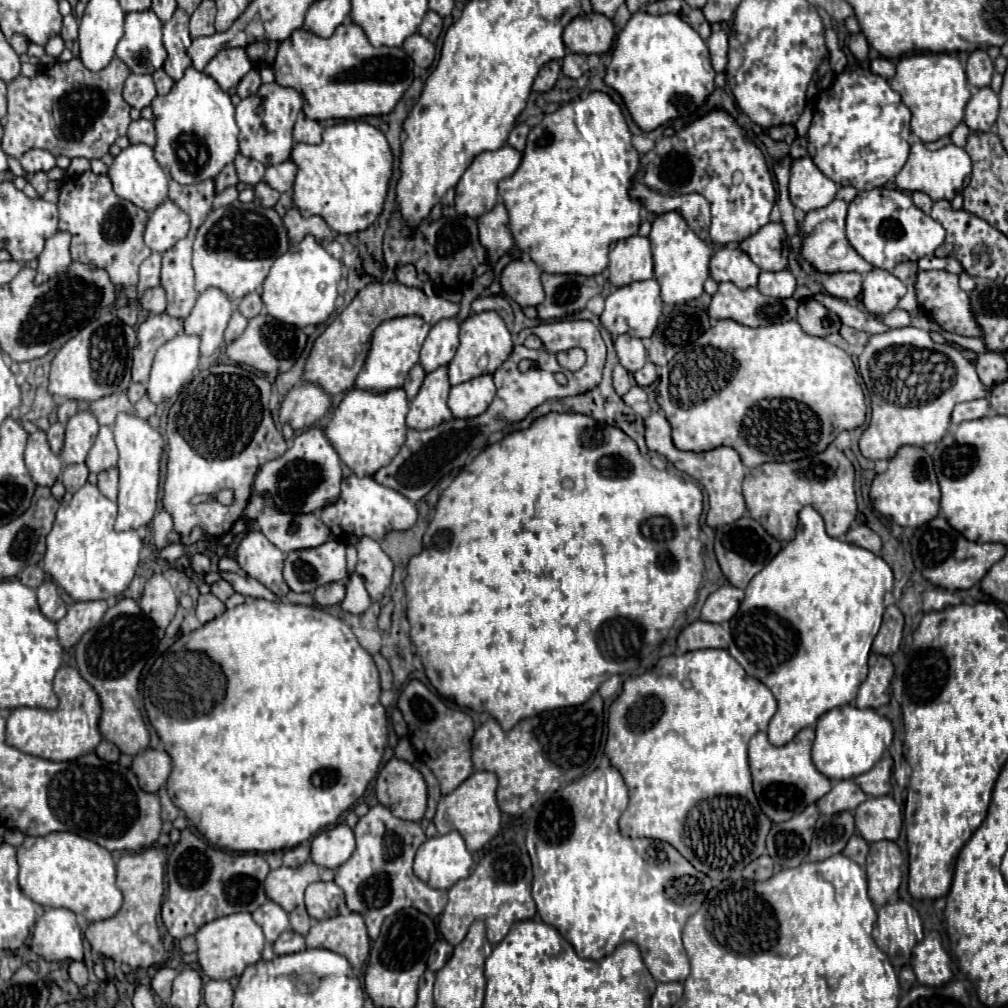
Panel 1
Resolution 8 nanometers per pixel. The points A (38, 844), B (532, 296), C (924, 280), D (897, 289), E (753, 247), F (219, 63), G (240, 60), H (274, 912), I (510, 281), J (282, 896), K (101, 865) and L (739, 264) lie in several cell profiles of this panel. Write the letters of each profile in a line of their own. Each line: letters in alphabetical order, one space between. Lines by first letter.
A K
B I
C
D
E
F G
H
J
L

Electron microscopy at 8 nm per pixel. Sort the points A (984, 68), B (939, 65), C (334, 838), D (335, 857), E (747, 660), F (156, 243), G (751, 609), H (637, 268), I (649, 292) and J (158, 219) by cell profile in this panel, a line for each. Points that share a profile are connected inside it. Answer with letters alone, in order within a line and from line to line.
A
B
C D
E G
F J
H
I

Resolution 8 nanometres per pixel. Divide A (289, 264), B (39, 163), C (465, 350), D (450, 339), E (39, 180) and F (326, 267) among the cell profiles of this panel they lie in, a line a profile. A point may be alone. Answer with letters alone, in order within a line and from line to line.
A F
B
C
D
E

